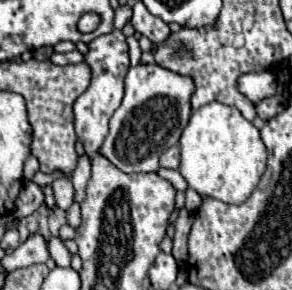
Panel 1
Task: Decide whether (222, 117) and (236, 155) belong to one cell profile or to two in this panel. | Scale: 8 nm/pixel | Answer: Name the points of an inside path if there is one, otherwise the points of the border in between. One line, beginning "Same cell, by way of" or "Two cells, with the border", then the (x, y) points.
Same cell, by way of (227, 138)

